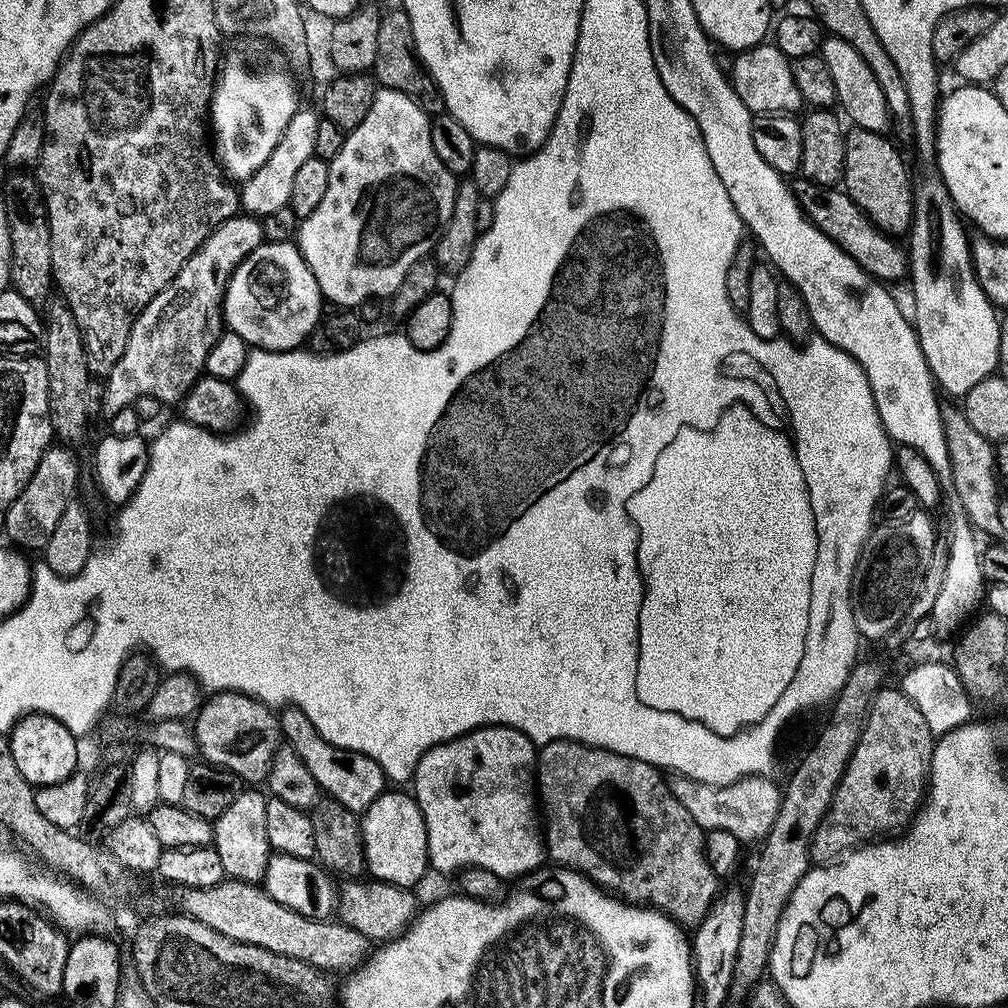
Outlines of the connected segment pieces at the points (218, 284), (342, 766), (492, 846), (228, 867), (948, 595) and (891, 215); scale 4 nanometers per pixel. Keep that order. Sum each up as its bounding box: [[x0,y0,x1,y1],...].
[[102,214,264,417],[278,706,386,814],[410,724,541,878],[213,790,270,883],[928,492,986,640],[842,126,914,238]]

